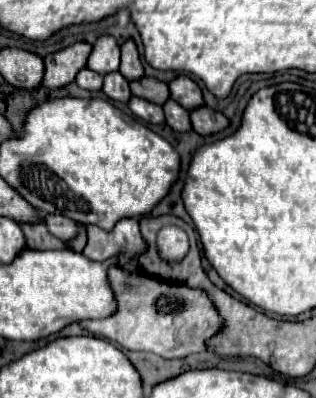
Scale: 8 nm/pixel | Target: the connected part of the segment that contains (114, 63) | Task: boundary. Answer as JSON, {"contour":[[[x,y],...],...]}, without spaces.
{"contour":[[[100,37],[88,57],[88,69],[98,75],[108,75],[120,67],[120,47],[114,37]]]}

